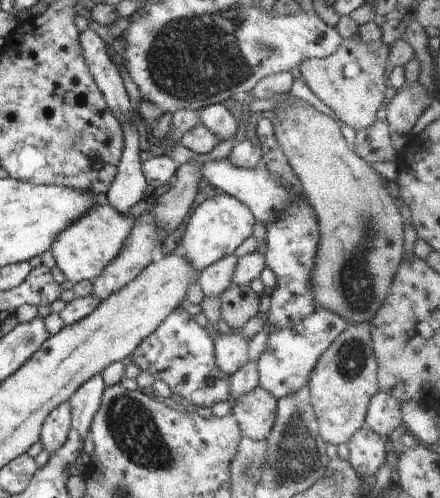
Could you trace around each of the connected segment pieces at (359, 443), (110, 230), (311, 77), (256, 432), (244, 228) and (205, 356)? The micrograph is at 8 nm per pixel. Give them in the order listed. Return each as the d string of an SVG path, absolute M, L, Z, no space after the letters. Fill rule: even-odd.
M366 425L356 430L350 438L347 444L350 457L347 461L362 480L374 476L380 470L387 456L384 444L384 439Z
M107 202L90 208L82 218L78 218L64 232L60 232L50 244L49 251L54 256L55 266L62 271L68 282L94 282L102 274L104 266L108 266L122 252L124 244L130 238L134 222L134 218L122 216L121 212L114 210Z
M358 32L356 38L344 40L338 52L326 59L310 58L298 66L309 90L332 109L338 120L356 132L370 128L378 120L377 112L390 96L390 90L386 86L386 62L389 60L390 46L379 40L366 43L359 36ZM348 64L360 66L356 77L348 78L344 73Z
M256 386L254 390L236 396L232 413L243 436L260 442L267 440L276 422L277 402L262 386Z
M218 191L216 196L205 200L194 209L194 214L186 224L186 232L180 240L184 258L192 264L196 272L201 273L221 258L235 254L238 246L247 238L252 237L254 224L256 224L254 214L243 202Z
M184 306L174 308L160 326L138 344L132 355L132 362L140 370L166 382L172 393L194 406L212 408L216 402L230 400L230 376L222 374L216 366L213 338L184 310Z

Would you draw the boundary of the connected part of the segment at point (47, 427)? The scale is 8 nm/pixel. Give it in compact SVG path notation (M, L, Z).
M66 400L58 404L42 423L39 440L48 454L54 454L54 450L60 450L60 446L64 446L71 427L71 412L70 404Z

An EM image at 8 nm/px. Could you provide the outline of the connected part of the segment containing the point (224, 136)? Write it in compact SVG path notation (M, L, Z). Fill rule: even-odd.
M223 103L208 105L198 109L196 114L200 116L202 125L206 126L210 132L214 132L220 142L234 139L238 131L239 122Z

